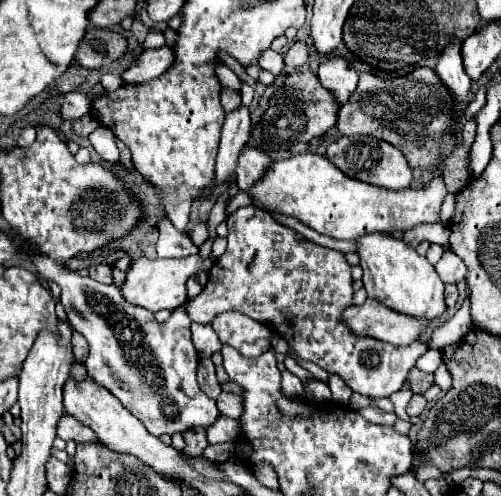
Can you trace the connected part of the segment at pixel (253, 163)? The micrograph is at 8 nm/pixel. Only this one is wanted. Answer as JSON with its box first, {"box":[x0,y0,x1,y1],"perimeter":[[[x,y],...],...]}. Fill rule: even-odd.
{"box":[235,145,271,191],"perimeter":[[[245,145],[243,147],[243,153],[239,155],[239,161],[237,161],[237,167],[235,167],[235,175],[237,175],[237,187],[241,191],[247,191],[249,187],[253,187],[261,177],[263,177],[263,171],[267,169],[267,165],[271,163],[269,155],[255,149],[255,147],[249,147]]]}

